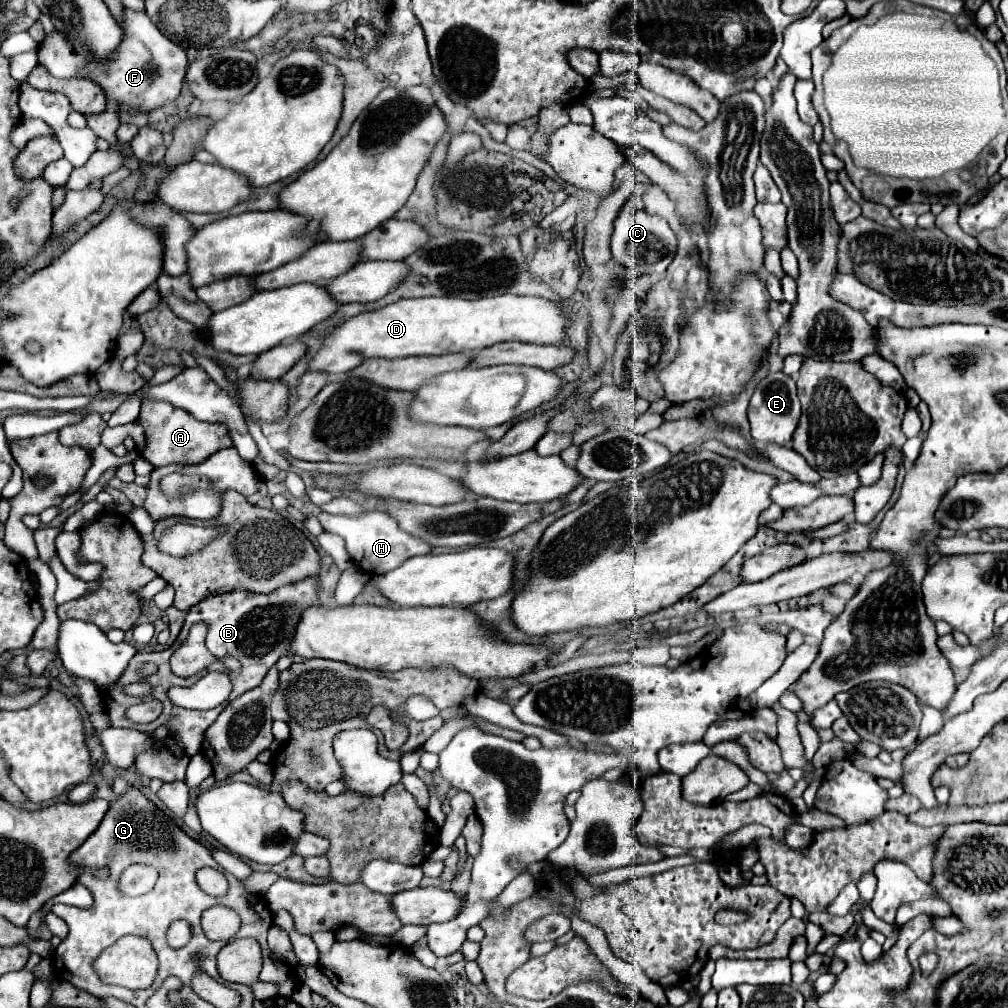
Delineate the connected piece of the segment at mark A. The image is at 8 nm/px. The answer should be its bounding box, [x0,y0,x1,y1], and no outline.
[102,400,232,468]

